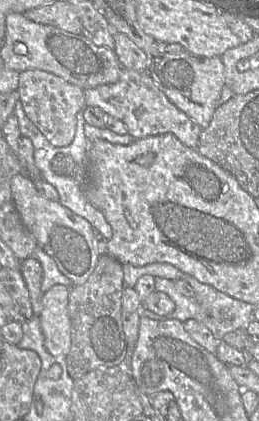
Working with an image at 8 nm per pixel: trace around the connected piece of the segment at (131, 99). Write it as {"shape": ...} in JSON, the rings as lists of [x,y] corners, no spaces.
{"shape":[[[122,68],[116,83],[86,89],[84,94],[86,106],[99,107],[107,115],[121,120],[135,139],[172,133],[185,146],[197,147],[202,128],[167,98],[147,72]]]}

